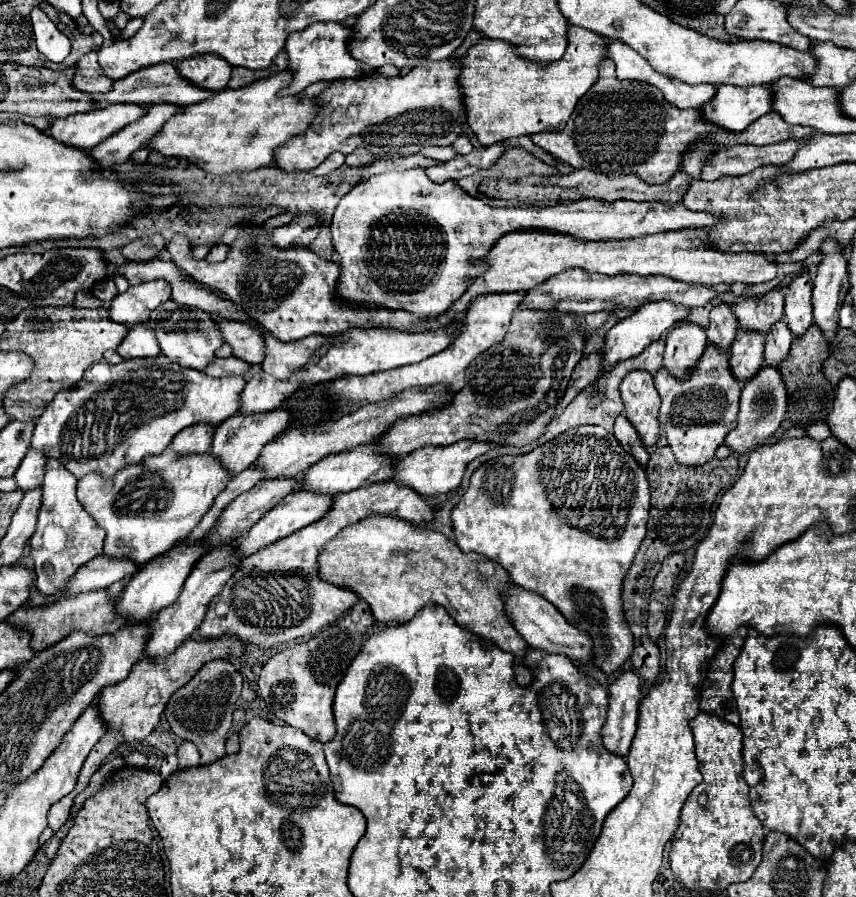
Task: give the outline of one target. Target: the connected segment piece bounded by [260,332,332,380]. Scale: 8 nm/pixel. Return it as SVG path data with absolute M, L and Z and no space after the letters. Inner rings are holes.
M264 334L266 340L266 356L262 360L262 370L280 380L294 374L300 366L304 366L312 354L332 336L308 336L294 342L280 342L272 334Z

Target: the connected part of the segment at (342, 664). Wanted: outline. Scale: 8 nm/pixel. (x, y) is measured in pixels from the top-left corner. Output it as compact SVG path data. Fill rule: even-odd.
M358 600L344 614L344 620L336 628L326 628L308 642L294 644L292 648L280 650L276 656L272 656L264 664L258 678L258 690L266 702L268 712L274 718L286 722L288 726L302 730L306 736L310 736L316 742L322 744L330 742L336 734L334 712L332 712L334 690L344 678L346 668L350 666L352 658L358 654L372 626L374 626L374 618L366 602Z

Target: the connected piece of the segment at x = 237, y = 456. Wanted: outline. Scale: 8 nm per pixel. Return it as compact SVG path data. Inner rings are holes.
M276 408L272 412L258 412L258 414L236 414L216 428L210 452L216 458L220 458L220 462L230 470L230 474L238 474L258 460L260 450L266 444L270 444L272 440L276 440L280 434L288 430L292 418L294 414L288 408Z

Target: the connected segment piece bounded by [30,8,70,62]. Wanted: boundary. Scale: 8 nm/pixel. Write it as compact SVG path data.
M40 8L32 10L30 18L38 52L44 54L50 62L62 62L70 52L70 42L66 40L66 36L58 28L52 28L52 22L46 18L44 12L40 12Z

